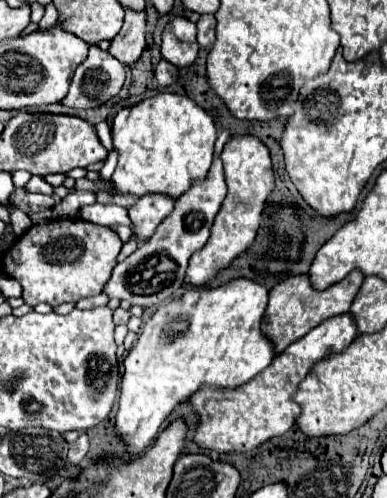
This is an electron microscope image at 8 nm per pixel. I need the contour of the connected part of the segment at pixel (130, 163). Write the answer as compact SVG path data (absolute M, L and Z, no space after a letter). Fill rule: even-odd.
M159 92L135 106L121 108L113 120L113 146L119 152L119 164L111 176L115 192L135 196L165 192L179 198L193 180L207 174L215 140L213 118L189 96Z

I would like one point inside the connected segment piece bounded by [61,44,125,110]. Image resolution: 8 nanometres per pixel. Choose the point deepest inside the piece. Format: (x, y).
(98, 79)

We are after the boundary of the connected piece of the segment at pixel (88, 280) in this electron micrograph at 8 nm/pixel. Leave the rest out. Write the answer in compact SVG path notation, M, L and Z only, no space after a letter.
M51 218L45 224L33 224L13 248L3 256L1 270L23 286L23 300L29 306L49 302L57 308L63 302L77 302L101 292L109 280L117 256L121 252L121 238L113 228L85 222L79 218Z

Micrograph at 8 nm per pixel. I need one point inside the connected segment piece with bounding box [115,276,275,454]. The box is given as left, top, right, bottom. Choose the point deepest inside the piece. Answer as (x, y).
(209, 335)

